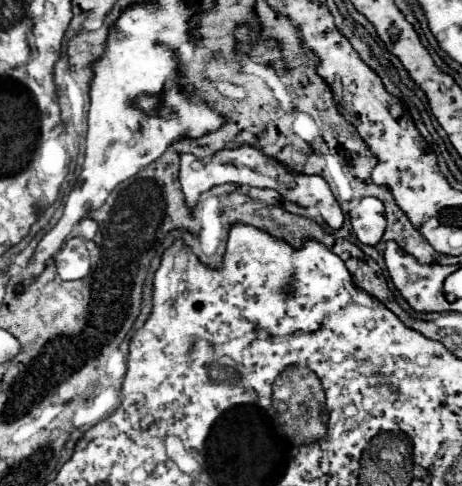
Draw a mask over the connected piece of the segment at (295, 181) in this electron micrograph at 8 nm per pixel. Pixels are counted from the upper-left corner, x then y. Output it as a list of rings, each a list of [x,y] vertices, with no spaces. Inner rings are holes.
[[[239,146],[239,148],[225,148],[219,150],[217,154],[213,154],[211,162],[201,162],[195,156],[181,156],[181,172],[179,172],[179,182],[181,188],[185,192],[185,200],[189,206],[195,206],[201,192],[209,190],[217,184],[227,184],[227,182],[235,182],[235,184],[247,184],[247,186],[257,186],[257,188],[273,188],[277,190],[285,200],[297,202],[301,206],[315,206],[319,208],[319,212],[323,214],[325,222],[337,230],[343,226],[343,212],[339,208],[339,202],[335,200],[329,184],[325,182],[325,178],[317,176],[317,174],[299,174],[299,172],[291,172],[287,166],[283,166],[279,160],[263,154],[259,148],[253,146]]]

